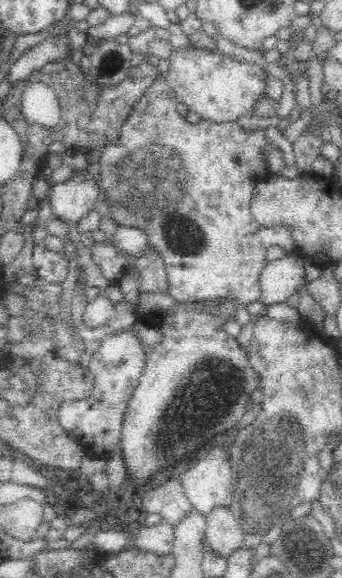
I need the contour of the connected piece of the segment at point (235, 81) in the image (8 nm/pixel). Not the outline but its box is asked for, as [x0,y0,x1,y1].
[166,47,268,123]

